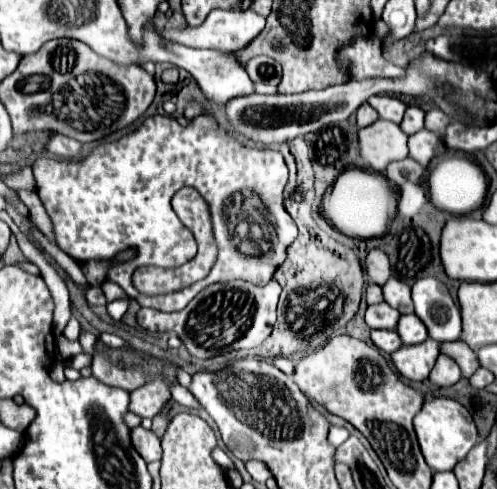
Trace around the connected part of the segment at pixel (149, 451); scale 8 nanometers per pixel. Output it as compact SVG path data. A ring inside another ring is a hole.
M141 426L133 428L131 442L133 442L133 448L143 456L145 462L161 460L161 444L159 444L159 438L151 430L145 430Z

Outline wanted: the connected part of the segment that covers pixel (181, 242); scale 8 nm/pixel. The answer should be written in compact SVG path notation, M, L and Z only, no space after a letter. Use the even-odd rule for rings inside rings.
M201 114L189 122L189 126L181 126L171 116L149 116L137 130L125 134L123 138L115 142L105 142L95 146L89 156L79 158L77 162L71 160L53 160L53 158L37 158L33 162L33 176L37 194L47 210L47 216L53 224L53 234L57 246L67 252L77 262L89 262L89 260L101 260L107 262L107 280L119 284L129 298L137 300L139 306L149 306L161 312L179 312L183 310L195 294L199 294L209 284L217 282L229 282L229 280L249 280L253 284L265 286L277 268L287 258L287 248L297 238L297 226L293 218L287 214L283 206L283 188L287 184L287 164L283 160L283 154L279 150L271 148L249 148L237 142L225 128L217 124L213 116ZM183 186L195 188L211 208L211 224L213 224L213 238L217 244L217 260L211 268L211 272L205 276L205 280L195 282L195 286L189 286L185 290L179 290L169 296L143 296L141 292L131 286L131 274L139 266L161 266L161 268L179 268L181 264L189 262L197 254L197 240L193 232L177 218L177 214L171 208L171 198L177 190ZM247 192L253 192L257 200L263 204L263 212L267 212L269 222L269 252L253 252L253 256L243 254L237 248L235 238L231 238L231 224L227 210L231 206L231 198L239 196L241 200L247 198ZM133 248L135 256L129 260L117 260L117 254Z

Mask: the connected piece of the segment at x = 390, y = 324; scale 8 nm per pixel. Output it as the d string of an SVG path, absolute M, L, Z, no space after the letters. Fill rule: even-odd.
M387 302L381 304L373 304L367 308L365 312L365 322L369 328L385 328L385 330L393 330L397 320L399 320L399 312L395 308L391 308Z

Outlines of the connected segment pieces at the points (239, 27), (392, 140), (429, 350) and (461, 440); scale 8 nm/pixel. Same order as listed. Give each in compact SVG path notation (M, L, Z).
M213 10L199 28L181 28L181 30L159 28L157 34L171 44L181 44L187 48L211 48L219 52L237 52L243 50L255 36L259 36L263 28L265 28L265 18L255 14L253 10L243 10L243 12Z
M375 120L371 126L361 128L357 136L359 136L359 154L373 172L383 172L383 168L387 168L389 162L403 160L403 158L409 156L409 152L407 152L407 134L401 128L397 128L397 124L393 124L393 122Z
M427 338L425 342L415 346L401 346L391 354L391 360L403 378L423 382L427 380L437 356L439 356L439 344Z
M435 398L423 404L419 410L419 416L413 418L413 428L421 446L421 452L425 456L425 462L433 472L445 472L453 470L459 460L467 456L467 452L477 444L477 426L467 412L457 400L451 398Z

